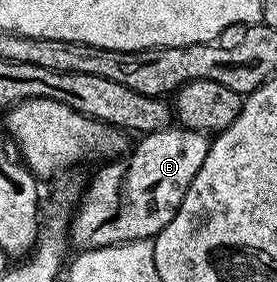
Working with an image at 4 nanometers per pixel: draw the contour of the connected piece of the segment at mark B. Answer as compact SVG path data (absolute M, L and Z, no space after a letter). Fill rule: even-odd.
M178 124L166 126L164 130L152 134L144 134L138 141L136 146L134 143L126 151L125 156L108 161L104 165L107 167L92 180L91 187L82 191L77 209L69 222L69 242L76 251L96 250L157 237L165 224L169 224L169 220L177 216L177 208L181 208L181 200L185 200L185 192L189 192L189 184L193 184L201 164L205 164L205 156L211 147L211 138L208 135L187 130Z

